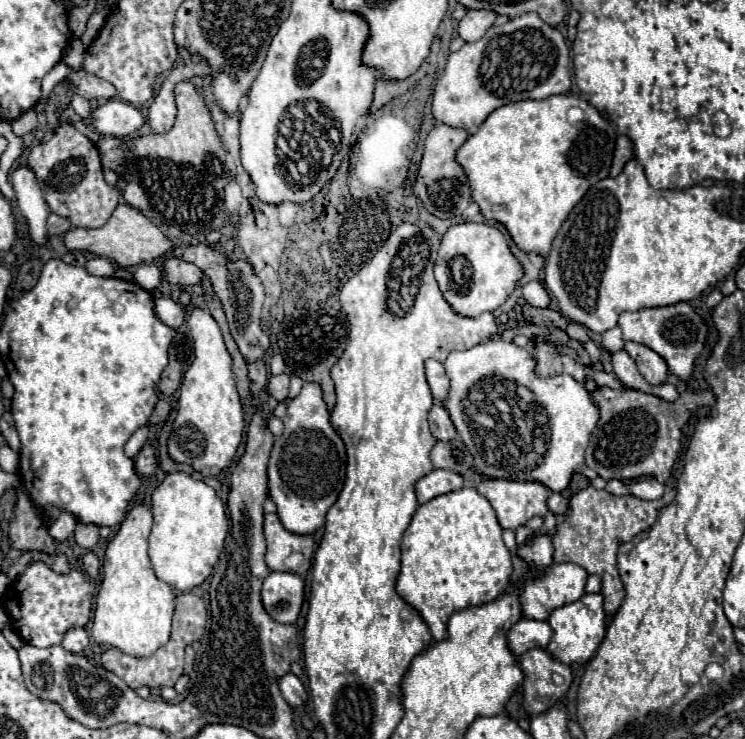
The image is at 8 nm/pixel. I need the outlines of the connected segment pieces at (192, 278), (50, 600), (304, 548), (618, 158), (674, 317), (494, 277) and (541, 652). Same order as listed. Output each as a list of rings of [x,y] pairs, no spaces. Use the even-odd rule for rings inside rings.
[[[179,257],[165,259],[163,275],[165,275],[165,281],[171,285],[197,285],[203,277],[201,269],[197,269],[193,263],[187,263]]]
[[[43,561],[31,563],[19,581],[19,595],[5,599],[5,611],[11,617],[13,631],[35,647],[51,647],[61,645],[65,633],[73,627],[85,627],[91,619],[91,597],[95,585],[83,575],[79,569],[71,569],[69,573],[55,573]]]
[[[275,513],[265,515],[265,541],[267,541],[267,553],[265,553],[265,563],[271,571],[289,571],[285,567],[285,559],[293,553],[301,553],[305,557],[303,565],[293,569],[297,575],[305,575],[311,567],[311,557],[313,557],[313,537],[311,535],[295,535],[289,533],[281,521],[277,519]]]
[[[619,135],[617,141],[615,141],[615,153],[613,153],[613,163],[611,163],[611,171],[609,171],[609,177],[617,177],[623,169],[623,165],[633,157],[633,151],[631,151],[631,145],[629,145],[629,139],[625,135]]]
[[[685,301],[669,305],[669,307],[655,307],[655,309],[639,309],[629,311],[619,317],[619,327],[623,331],[625,341],[641,343],[653,349],[667,361],[669,373],[677,375],[679,379],[689,379],[693,367],[709,343],[709,327],[703,317]],[[669,325],[669,327],[667,327]]]
[[[487,223],[453,225],[447,229],[447,233],[441,239],[439,257],[435,261],[435,279],[439,283],[439,291],[441,291],[443,299],[451,305],[451,309],[455,313],[459,313],[463,317],[479,317],[485,311],[495,311],[501,303],[505,303],[505,299],[515,289],[521,275],[523,275],[523,267],[511,255],[503,233],[499,229],[495,229],[493,225],[487,225]]]
[[[529,649],[517,657],[517,663],[525,675],[523,679],[523,707],[529,717],[547,711],[561,701],[573,681],[569,665],[553,659],[545,649]],[[553,677],[563,677],[561,685],[553,683]]]

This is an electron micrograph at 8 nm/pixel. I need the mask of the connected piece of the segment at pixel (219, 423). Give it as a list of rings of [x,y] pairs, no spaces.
[[[191,307],[187,313],[187,325],[193,337],[195,361],[185,371],[181,381],[177,417],[167,441],[167,451],[173,461],[187,463],[203,475],[219,475],[225,467],[229,467],[243,439],[243,407],[235,389],[235,381],[231,377],[231,357],[225,349],[215,319],[207,311]]]

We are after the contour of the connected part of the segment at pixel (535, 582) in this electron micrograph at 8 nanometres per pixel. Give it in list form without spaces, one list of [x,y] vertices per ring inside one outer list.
[[[551,563],[549,567],[543,569],[541,575],[531,577],[531,579],[525,581],[523,591],[519,595],[523,617],[537,619],[537,621],[547,621],[549,613],[553,609],[557,609],[561,605],[567,605],[567,603],[573,603],[573,601],[583,597],[585,581],[587,581],[587,573],[579,565],[573,565],[573,563]]]

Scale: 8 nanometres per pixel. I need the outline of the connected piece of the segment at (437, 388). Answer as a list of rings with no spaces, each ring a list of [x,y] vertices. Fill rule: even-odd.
[[[427,359],[425,361],[425,375],[427,375],[427,383],[431,387],[431,393],[437,401],[445,401],[445,389],[449,389],[449,379],[445,377],[445,369],[439,361],[435,359]]]

